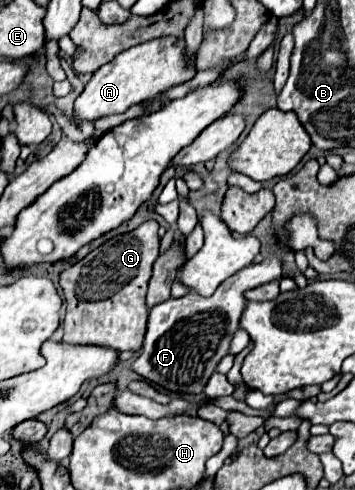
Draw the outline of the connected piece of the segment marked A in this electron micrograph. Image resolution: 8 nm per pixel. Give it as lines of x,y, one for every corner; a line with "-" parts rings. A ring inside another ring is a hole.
159,37
145,41
119,53
111,63
103,65
97,73
93,73
85,91
75,101
75,115
83,121
95,121
103,115
123,113
131,105
153,99
159,93
193,79
195,73
197,67
187,53
183,37

